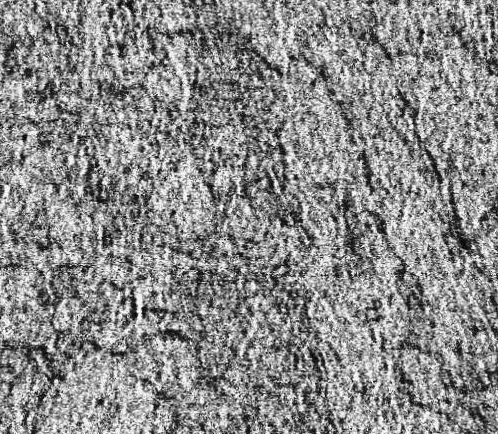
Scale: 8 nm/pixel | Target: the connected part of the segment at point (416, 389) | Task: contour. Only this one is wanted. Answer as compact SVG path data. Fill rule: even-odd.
M405 344L397 362L411 400L419 406L431 406L437 400L439 388L443 386L443 366L439 358L419 350L417 346Z

